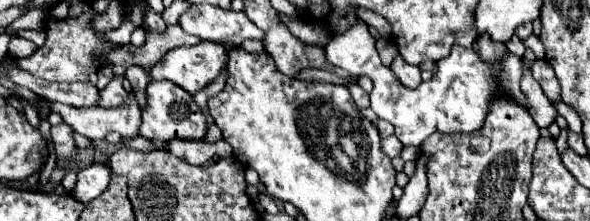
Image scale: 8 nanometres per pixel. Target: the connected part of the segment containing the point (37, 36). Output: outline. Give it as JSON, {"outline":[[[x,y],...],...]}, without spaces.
{"outline":[[[20,29],[16,32],[16,34],[20,37],[32,41],[33,43],[36,44],[37,47],[41,47],[45,43],[46,34],[45,34],[45,30],[43,29],[39,29],[39,30]]]}

